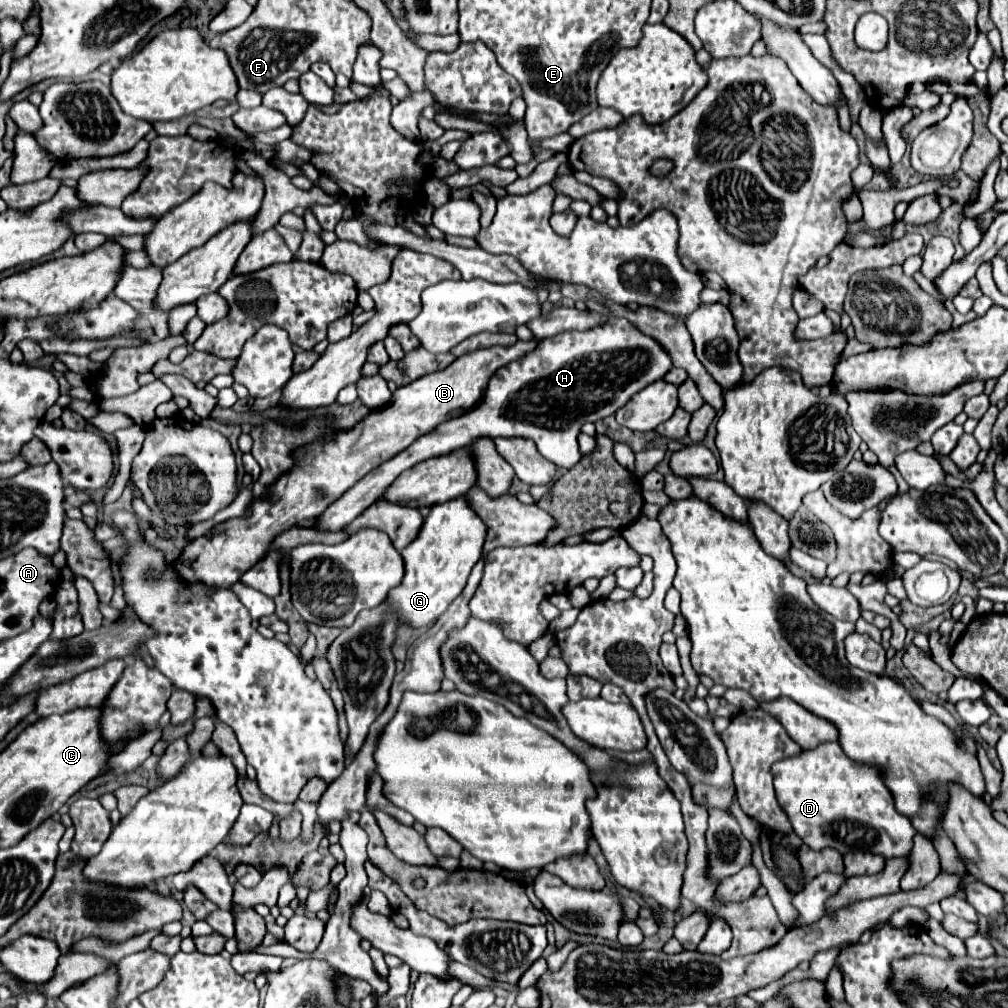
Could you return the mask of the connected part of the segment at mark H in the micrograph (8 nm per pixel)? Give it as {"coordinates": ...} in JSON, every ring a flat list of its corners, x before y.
{"coordinates":[[610,318,606,326,598,326,588,332,562,332,552,338,544,338,538,342,536,350,502,366,490,378,488,390,478,406,458,418,442,422,398,456,366,474,354,488,324,510,316,528,330,532,342,530,348,522,372,506,404,470,422,460,470,446,478,438,530,438,536,442,542,456,552,460,556,466,570,470,582,458,576,442,582,424,598,422,614,414,644,386,664,378,670,368,672,360,666,350,654,338,644,336,622,318]]}

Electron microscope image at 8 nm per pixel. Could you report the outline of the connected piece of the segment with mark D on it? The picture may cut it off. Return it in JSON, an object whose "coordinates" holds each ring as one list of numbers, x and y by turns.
{"coordinates":[[822,742,798,756,780,760,772,766,776,800,786,812,792,832,812,850,834,848,840,854,866,850,884,858,906,856,916,834,912,822,898,814,894,798,884,786,874,766,852,762,838,742]]}

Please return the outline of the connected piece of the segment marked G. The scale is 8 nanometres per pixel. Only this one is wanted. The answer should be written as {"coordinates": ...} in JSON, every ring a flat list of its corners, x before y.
{"coordinates":[[466,496,430,506,428,516,416,536,400,554,404,558,406,574,402,582,390,590,386,602,398,608,404,622,414,628,428,626,450,606,450,602,464,590,470,570,482,558,482,548,486,540,486,524,470,508]]}

